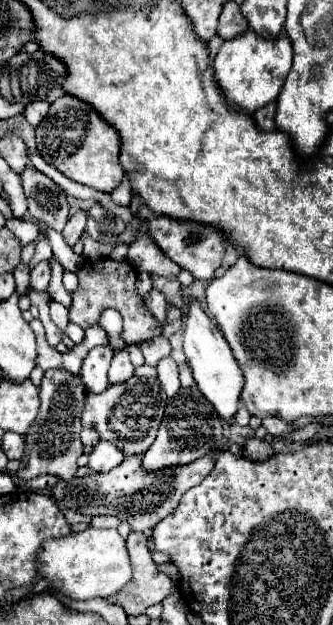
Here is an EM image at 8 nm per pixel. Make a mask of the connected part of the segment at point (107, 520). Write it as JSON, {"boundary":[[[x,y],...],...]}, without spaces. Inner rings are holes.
{"boundary":[[[100,515],[100,517],[92,517],[92,527],[118,527],[122,521],[118,517],[112,515]]]}

